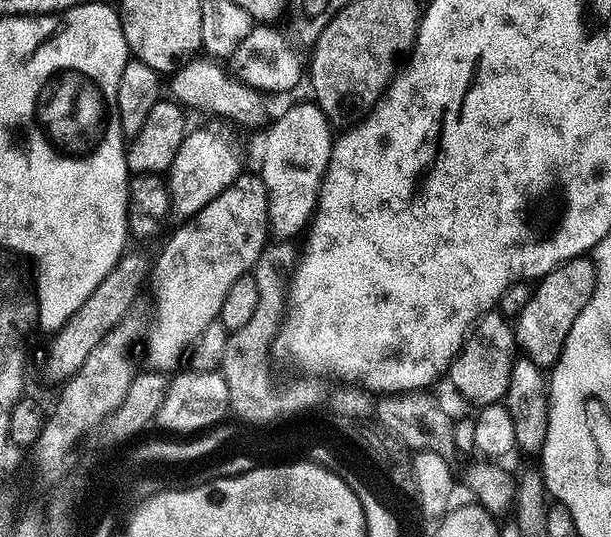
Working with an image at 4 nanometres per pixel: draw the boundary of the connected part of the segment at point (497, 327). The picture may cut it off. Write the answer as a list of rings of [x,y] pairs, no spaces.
[[[500,312],[483,314],[473,323],[461,350],[453,357],[447,379],[467,401],[474,402],[474,407],[501,402],[507,392],[507,384],[511,384],[511,368],[518,354],[514,323]]]

